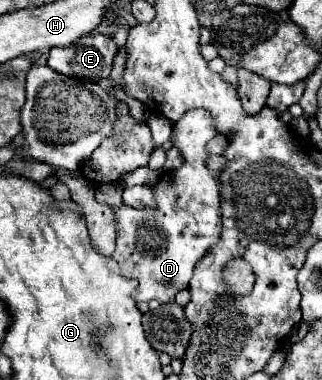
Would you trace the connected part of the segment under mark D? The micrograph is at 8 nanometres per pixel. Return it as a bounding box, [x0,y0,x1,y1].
[113,109,221,301]

